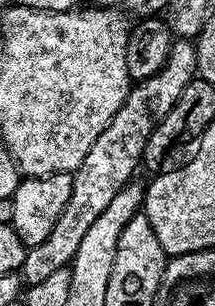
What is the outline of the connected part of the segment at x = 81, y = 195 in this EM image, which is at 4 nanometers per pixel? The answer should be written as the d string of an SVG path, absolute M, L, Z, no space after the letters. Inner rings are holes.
M174 38L160 71L132 86L121 109L113 115L113 121L101 131L81 165L72 172L73 189L57 224L53 225L53 230L45 241L27 250L21 272L26 286L45 281L50 274L64 270L72 262L90 225L103 213L118 191L134 178L133 173L142 162L145 144L152 129L164 119L165 113L173 109L173 105L184 93L185 86L197 76L194 42L190 39Z

